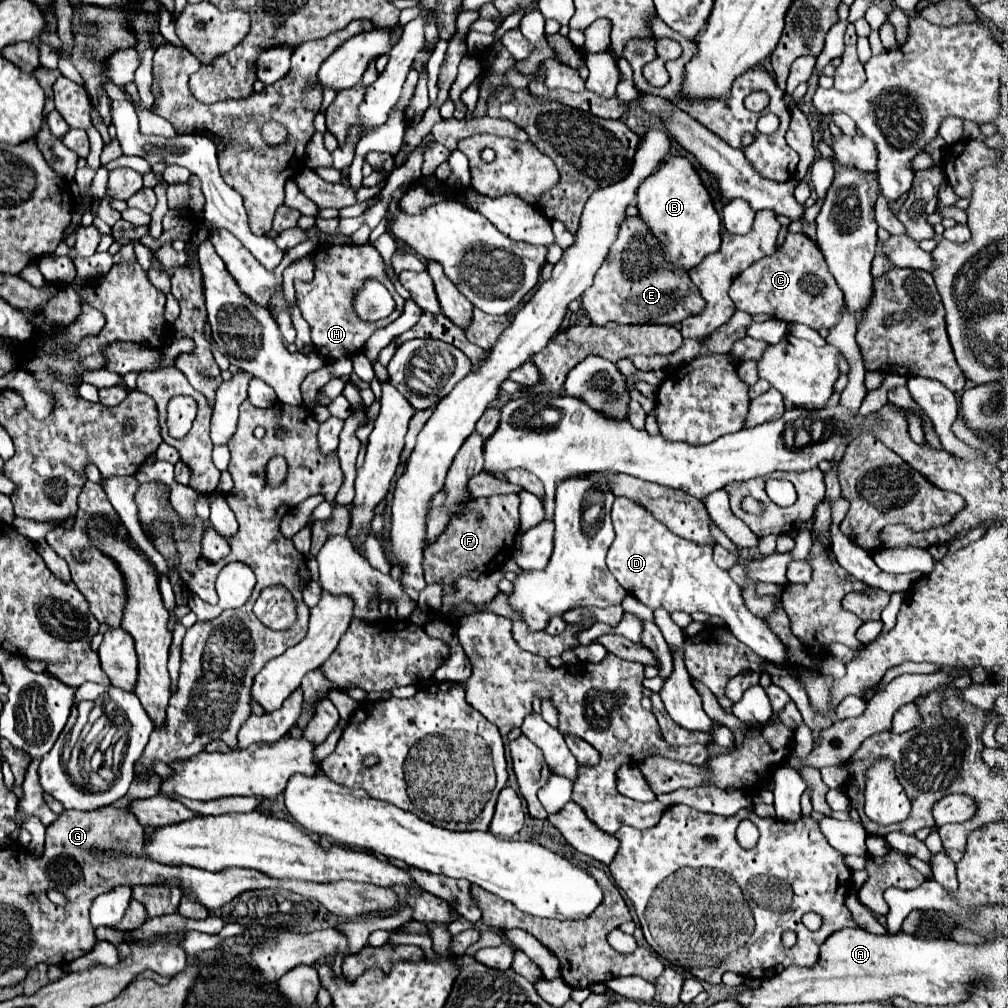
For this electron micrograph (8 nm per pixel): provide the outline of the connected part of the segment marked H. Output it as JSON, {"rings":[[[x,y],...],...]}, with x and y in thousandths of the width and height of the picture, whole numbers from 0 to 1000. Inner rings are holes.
{"rings":[[[336,243],[336,245],[316,245],[313,255],[313,275],[311,279],[293,279],[293,291],[295,291],[295,303],[301,311],[301,316],[309,324],[309,338],[322,356],[334,356],[340,352],[354,350],[362,338],[368,334],[370,328],[384,324],[390,320],[398,309],[400,309],[400,295],[392,289],[392,283],[382,273],[380,257],[376,255],[374,247],[370,243]],[[362,277],[374,277],[384,285],[392,297],[392,307],[386,314],[378,318],[358,318],[350,307],[350,295],[352,289],[360,285]]]}

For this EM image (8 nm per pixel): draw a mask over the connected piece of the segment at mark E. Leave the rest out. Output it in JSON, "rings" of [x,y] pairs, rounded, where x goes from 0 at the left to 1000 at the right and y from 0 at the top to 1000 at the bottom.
{"rings":[[[634,213],[620,217],[620,223],[616,223],[616,231],[612,239],[606,243],[600,261],[590,273],[590,281],[576,293],[576,307],[586,316],[586,320],[600,322],[602,318],[612,318],[612,320],[626,320],[626,322],[632,320],[668,322],[668,320],[676,320],[682,314],[693,313],[699,307],[699,297],[695,295],[693,285],[684,277],[684,271],[680,271],[680,267],[674,267],[666,259],[660,259],[658,243],[640,223],[642,221]]]}

